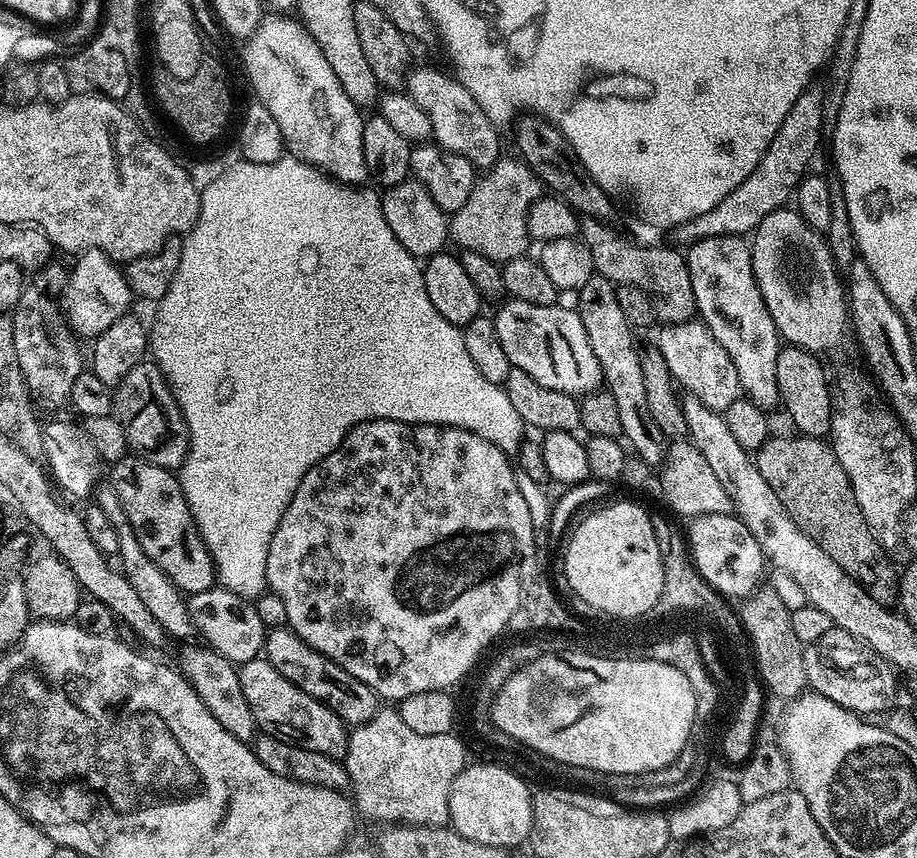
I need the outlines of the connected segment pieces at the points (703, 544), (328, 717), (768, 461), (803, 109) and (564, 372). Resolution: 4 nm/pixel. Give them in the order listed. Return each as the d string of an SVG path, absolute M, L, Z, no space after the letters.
M706 514L695 517L689 524L692 525L686 528L686 539L688 547L692 550L692 561L695 562L700 577L721 597L742 596L741 598L748 598L752 596L761 587L760 579L763 576L765 579L766 561L762 554L762 546L758 546L758 542L754 542L754 534L750 534L750 530L746 530L746 526L739 516L735 514Z
M251 660L239 665L238 671L242 694L246 694L246 702L261 733L288 740L291 744L314 750L318 754L340 758L347 753L349 729L344 721L339 720L322 702L310 698L310 694L298 690L298 686L286 682L286 678L282 678L282 674L278 674L278 670L274 670L267 660Z
M773 435L756 449L754 459L758 470L762 470L762 478L778 494L798 530L814 538L850 578L862 585L874 602L895 605L900 586L898 568L892 565L893 557L870 534L870 526L866 526L866 518L858 510L858 498L854 498L850 478L846 478L846 470L842 470L842 462L838 462L831 443L815 436L791 435Z
M809 88L786 114L778 134L750 178L735 187L713 210L679 225L679 238L686 242L685 245L691 246L702 238L751 235L767 214L783 207L793 197L797 186L811 169L809 166L820 146L824 127L823 95L820 90Z
M505 299L494 312L498 342L502 342L502 350L506 350L506 358L510 358L512 366L526 370L541 386L573 394L595 392L602 384L600 368L583 329L582 318L571 307L560 307L556 304L534 306L530 302Z

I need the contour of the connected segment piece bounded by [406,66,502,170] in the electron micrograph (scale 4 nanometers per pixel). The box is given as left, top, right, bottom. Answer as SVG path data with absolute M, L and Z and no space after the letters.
M409 67L406 73L406 95L411 100L418 102L418 106L430 118L430 126L432 127L432 140L439 144L441 148L450 150L454 154L462 154L462 158L466 158L478 170L487 170L501 159L500 152L500 136L497 125L486 118L486 114L478 106L478 102L474 102L474 98L470 94L470 90L466 90L466 86L462 86L455 75L439 72L436 68L416 68Z

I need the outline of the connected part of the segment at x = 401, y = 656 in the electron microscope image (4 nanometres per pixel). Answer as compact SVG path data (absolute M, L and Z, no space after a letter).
M367 420L361 424L355 424L346 434L344 441L330 454L326 454L326 458L319 460L298 482L298 490L294 490L294 498L290 498L290 502L278 522L278 530L274 530L274 536L270 538L270 550L266 554L266 574L264 578L267 587L276 592L278 598L282 598L282 602L286 602L287 627L298 633L311 648L318 650L326 658L338 662L338 666L342 666L342 670L354 674L354 678L366 682L366 686L370 686L370 690L374 690L381 701L392 702L388 700L393 700L393 702L399 702L410 698L410 694L422 694L426 690L442 692L455 689L455 684L475 666L476 659L483 654L484 648L490 647L492 639L500 631L505 631L509 627L511 615L517 609L519 555L527 555L529 551L538 547L534 526L530 522L530 509L527 508L526 501L522 498L521 492L518 491L517 469L514 467L513 461L511 464L508 460L511 460L509 453L498 450L498 446L478 438L478 434L474 434L465 428L450 428L443 424L407 424L397 420Z

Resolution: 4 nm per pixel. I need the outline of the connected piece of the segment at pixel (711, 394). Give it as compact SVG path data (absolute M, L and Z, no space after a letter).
M693 318L681 324L665 324L659 329L660 337L657 338L655 347L666 362L669 374L677 385L682 384L689 395L692 395L710 410L723 414L730 406L730 402L741 399L742 393L738 382L738 370L734 370L734 362L730 362L730 354L722 350L722 345L714 334L699 319Z

